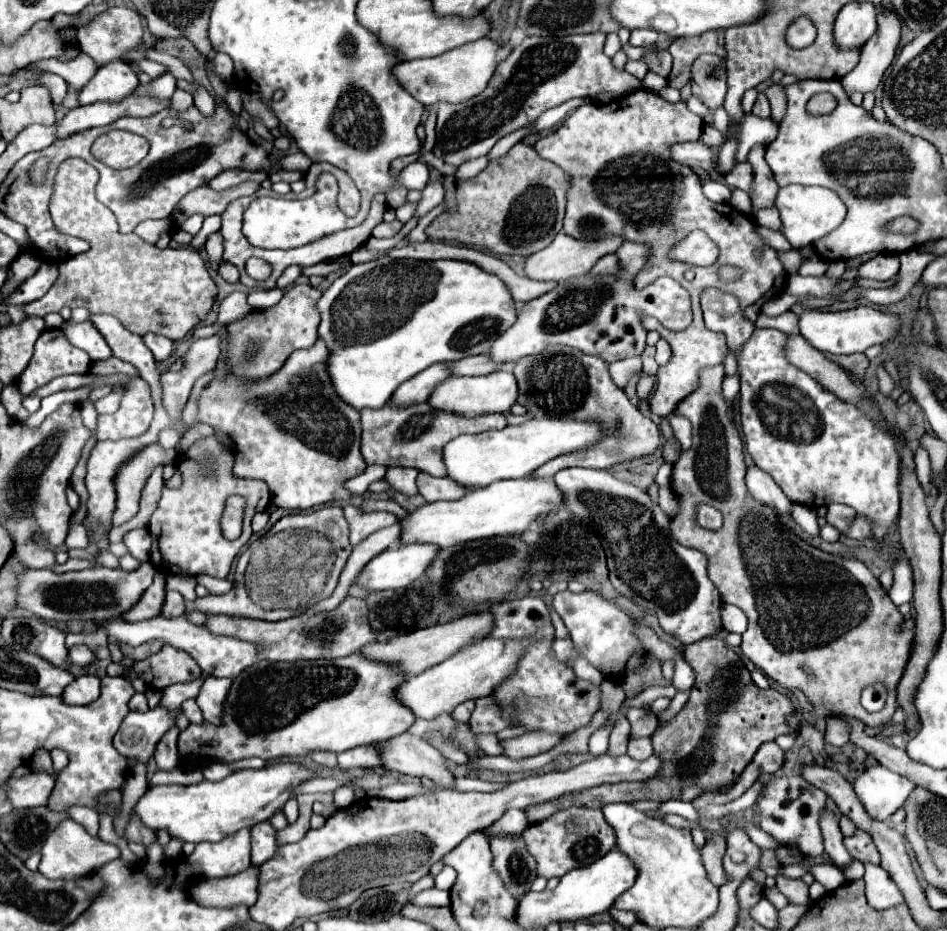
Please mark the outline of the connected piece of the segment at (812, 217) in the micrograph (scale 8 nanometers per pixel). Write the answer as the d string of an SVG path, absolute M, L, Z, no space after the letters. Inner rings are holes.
M800 184L784 186L784 188L778 190L774 206L780 212L782 232L784 232L784 236L788 238L788 242L794 248L810 246L818 238L824 238L846 216L846 206L842 204L842 200L836 198L836 194L832 194L832 190L828 190L828 188L816 188L816 186L800 186Z

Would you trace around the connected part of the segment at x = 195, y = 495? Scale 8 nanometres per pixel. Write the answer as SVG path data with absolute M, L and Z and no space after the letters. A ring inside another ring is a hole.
M202 438L196 444L192 444L188 450L198 450L198 460L194 458L184 458L178 464L178 470L182 474L182 486L180 488L164 488L160 504L156 512L150 518L148 530L154 538L154 546L150 550L150 562L154 564L156 570L168 572L168 574L208 574L216 578L226 578L232 566L232 560L236 554L242 550L242 546L250 540L253 531L250 530L250 522L258 510L266 510L270 502L270 494L264 482L260 480L244 480L236 478L232 474L232 464L234 464L234 454L222 450L220 442L216 438ZM208 452L212 454L212 464L216 466L216 474L202 474L202 464L204 458L202 454ZM202 474L202 476L200 476ZM238 494L246 499L246 508L244 512L244 528L240 538L236 540L226 540L220 530L220 518L222 510L226 508L226 500Z

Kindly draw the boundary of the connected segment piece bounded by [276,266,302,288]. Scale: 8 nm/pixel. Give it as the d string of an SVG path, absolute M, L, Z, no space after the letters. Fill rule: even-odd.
M290 266L288 270L284 270L284 274L278 278L278 282L276 282L276 286L278 288L286 288L286 286L290 286L298 276L300 276L300 266Z

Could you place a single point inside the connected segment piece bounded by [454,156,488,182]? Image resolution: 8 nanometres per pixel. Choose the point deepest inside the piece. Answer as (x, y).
(469, 169)

